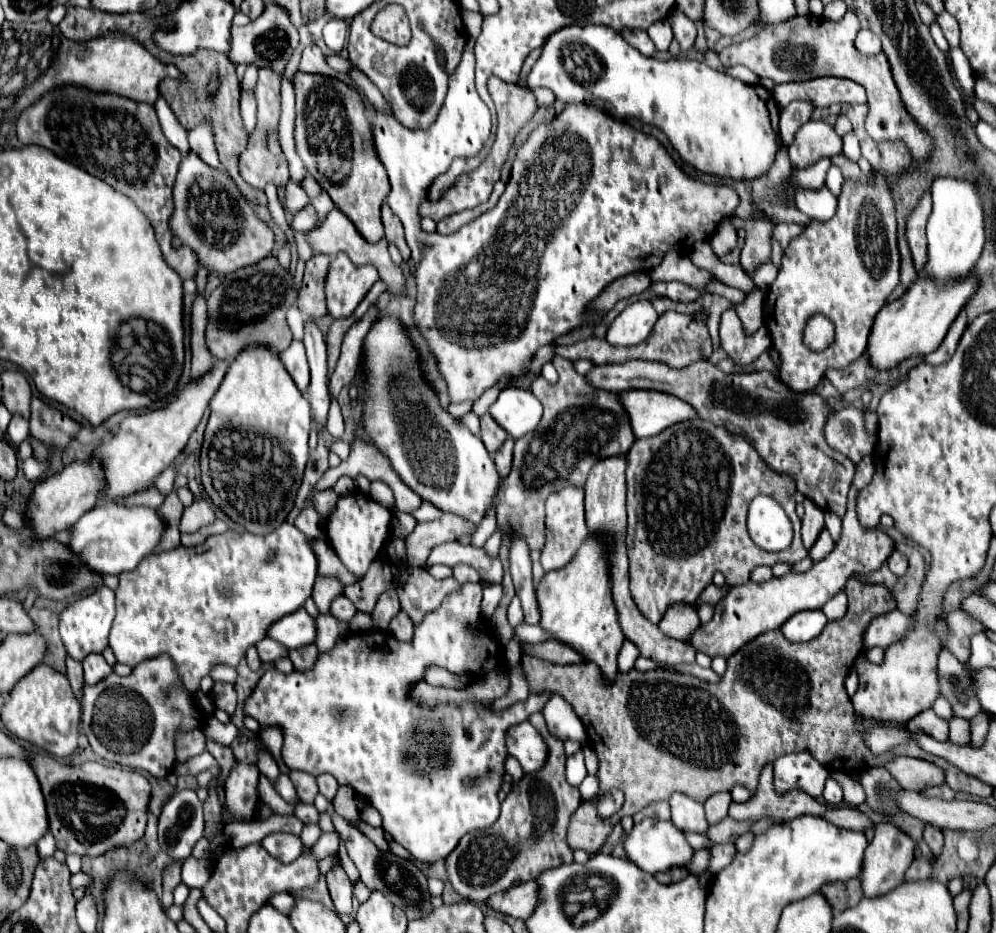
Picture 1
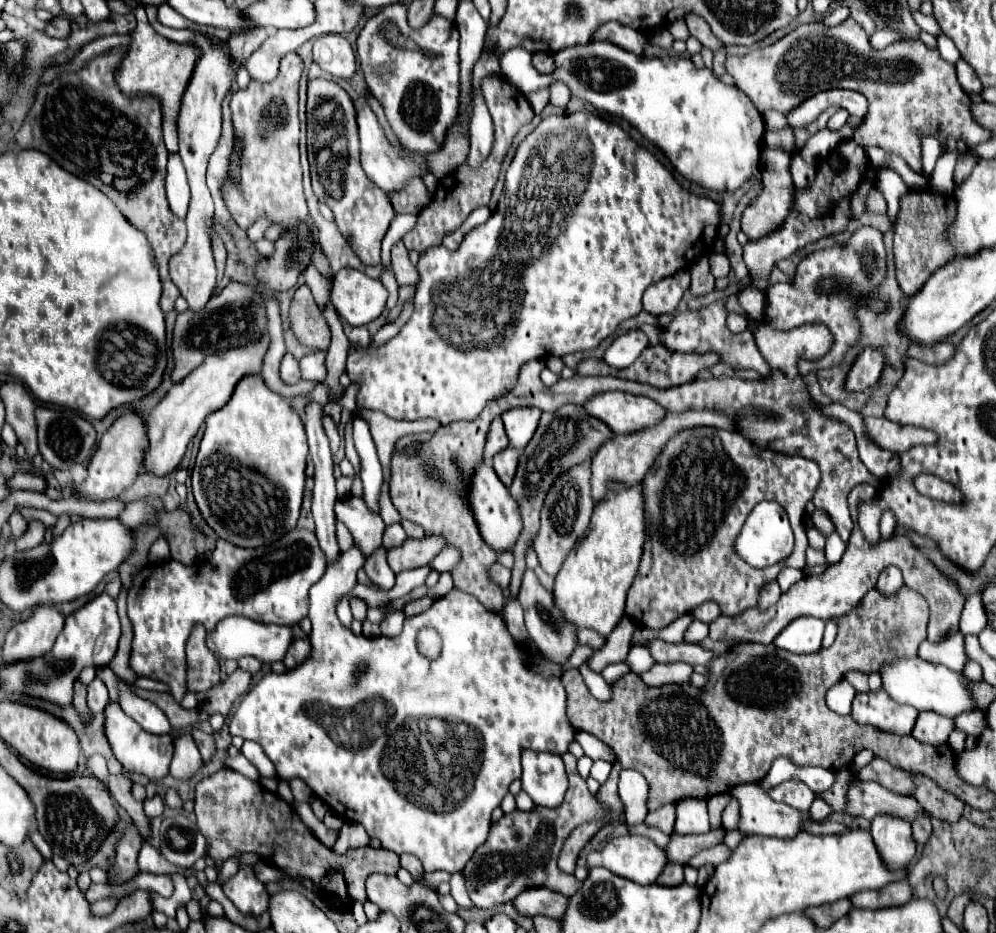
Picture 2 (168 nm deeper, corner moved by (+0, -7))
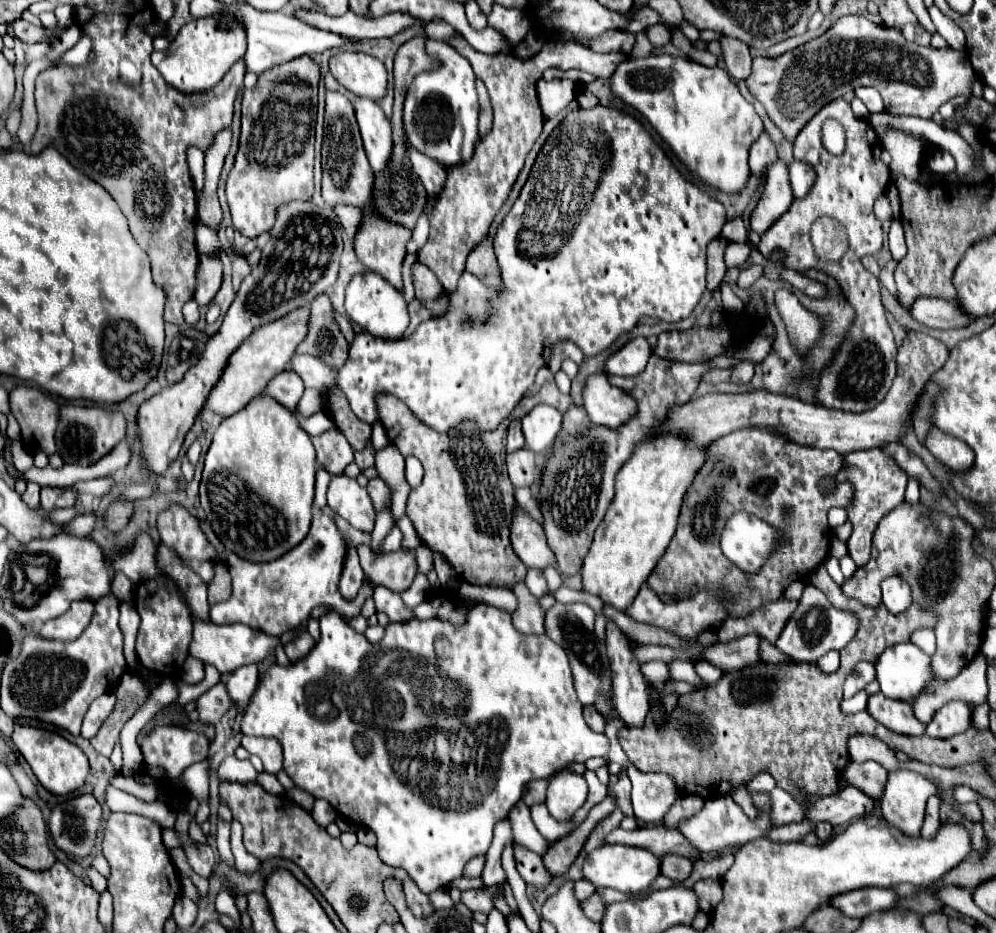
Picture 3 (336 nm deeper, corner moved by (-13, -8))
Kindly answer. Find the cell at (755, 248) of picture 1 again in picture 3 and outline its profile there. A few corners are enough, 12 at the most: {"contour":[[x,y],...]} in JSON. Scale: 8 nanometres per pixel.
{"contour":[[788,165],[768,169],[766,189],[750,217],[766,233],[794,201]]}

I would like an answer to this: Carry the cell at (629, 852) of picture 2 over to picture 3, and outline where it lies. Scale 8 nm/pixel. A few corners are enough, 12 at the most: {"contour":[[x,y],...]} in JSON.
{"contour":[[602,845],[584,863],[596,887],[650,889],[660,859],[642,847]]}

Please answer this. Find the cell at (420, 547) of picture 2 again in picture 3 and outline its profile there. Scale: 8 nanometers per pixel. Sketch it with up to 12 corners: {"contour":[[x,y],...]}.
{"contour":[[356,549],[368,579],[394,593],[418,573],[414,549],[376,557]]}

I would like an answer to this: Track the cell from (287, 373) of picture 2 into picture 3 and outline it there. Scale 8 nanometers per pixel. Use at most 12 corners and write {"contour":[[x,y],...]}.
{"contour":[[278,373],[266,387],[276,401],[294,409],[304,391],[300,375]]}

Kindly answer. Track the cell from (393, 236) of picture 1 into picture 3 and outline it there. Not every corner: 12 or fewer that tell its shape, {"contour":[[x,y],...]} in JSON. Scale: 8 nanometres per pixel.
{"contour":[[420,261],[412,265],[416,299],[442,293],[438,277]]}

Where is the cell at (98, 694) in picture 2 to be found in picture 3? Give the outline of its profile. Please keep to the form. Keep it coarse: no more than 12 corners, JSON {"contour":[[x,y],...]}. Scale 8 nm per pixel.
{"contour":[[100,695],[90,705],[82,737],[96,735],[114,709],[114,695]]}

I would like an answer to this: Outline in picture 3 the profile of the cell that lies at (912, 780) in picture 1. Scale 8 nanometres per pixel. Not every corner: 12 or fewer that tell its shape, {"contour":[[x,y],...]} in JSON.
{"contour":[[874,761],[850,763],[848,785],[882,797],[888,771]]}

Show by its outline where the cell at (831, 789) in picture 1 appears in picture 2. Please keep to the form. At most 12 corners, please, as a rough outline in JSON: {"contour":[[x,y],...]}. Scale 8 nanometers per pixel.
{"contour":[[815,800],[809,808],[813,822],[823,822],[831,808],[823,800]]}

